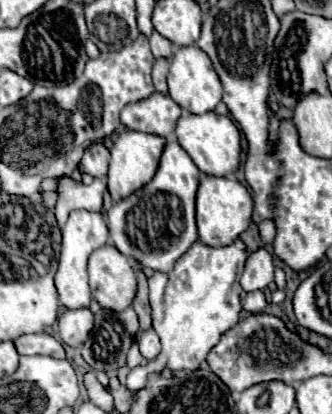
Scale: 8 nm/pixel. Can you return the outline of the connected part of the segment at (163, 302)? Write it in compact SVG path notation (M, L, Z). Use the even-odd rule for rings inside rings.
M236 240L230 246L224 248L212 248L206 246L202 242L194 242L186 254L176 262L174 270L168 274L160 274L156 272L148 282L150 282L150 304L152 304L152 316L162 316L168 318L168 326L164 326L164 330L156 330L160 334L162 340L162 352L154 358L148 360L146 366L136 366L134 370L130 370L128 378L126 378L126 390L136 394L138 390L142 390L146 386L146 378L152 372L160 372L164 368L170 368L172 372L176 370L196 370L208 356L208 352L218 344L220 336L230 330L236 322L238 322L238 314L242 310L240 300L238 300L238 272L240 268L244 268L244 262L248 258L248 250L242 244L242 240Z

